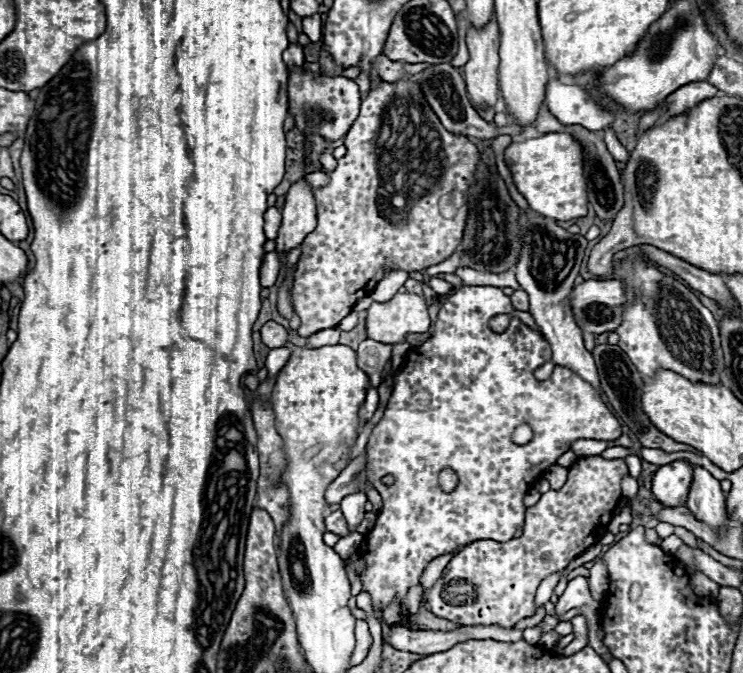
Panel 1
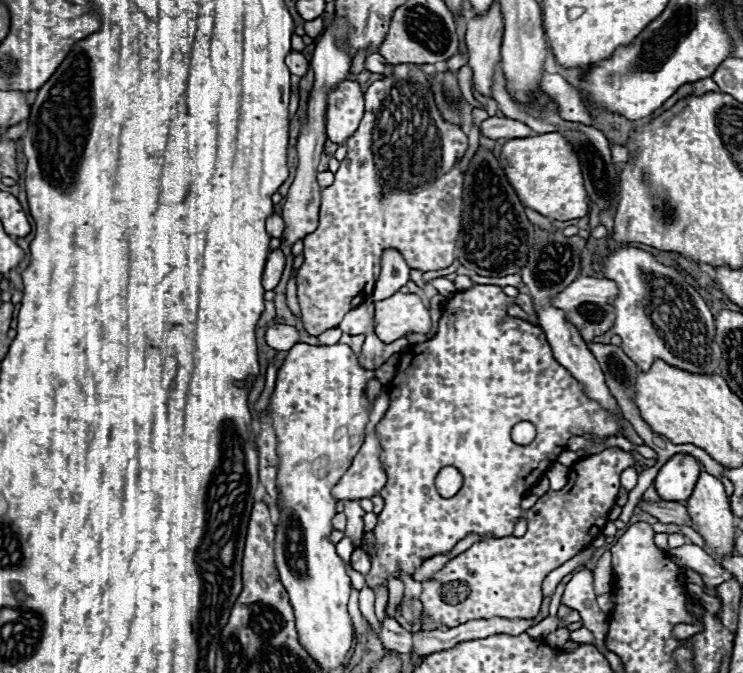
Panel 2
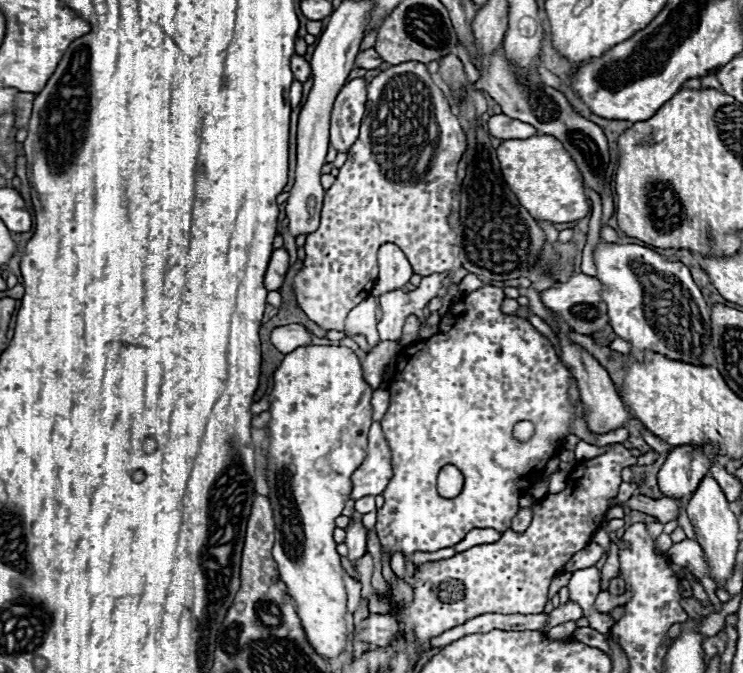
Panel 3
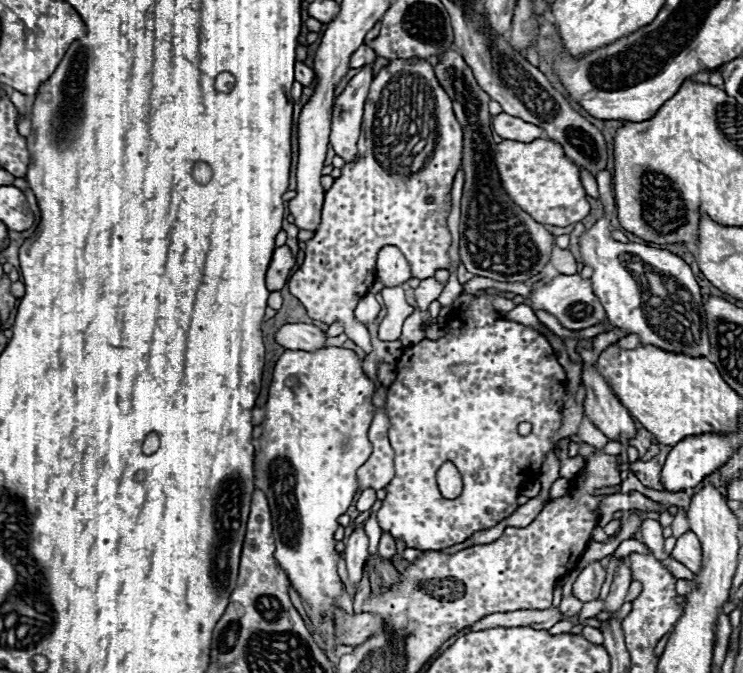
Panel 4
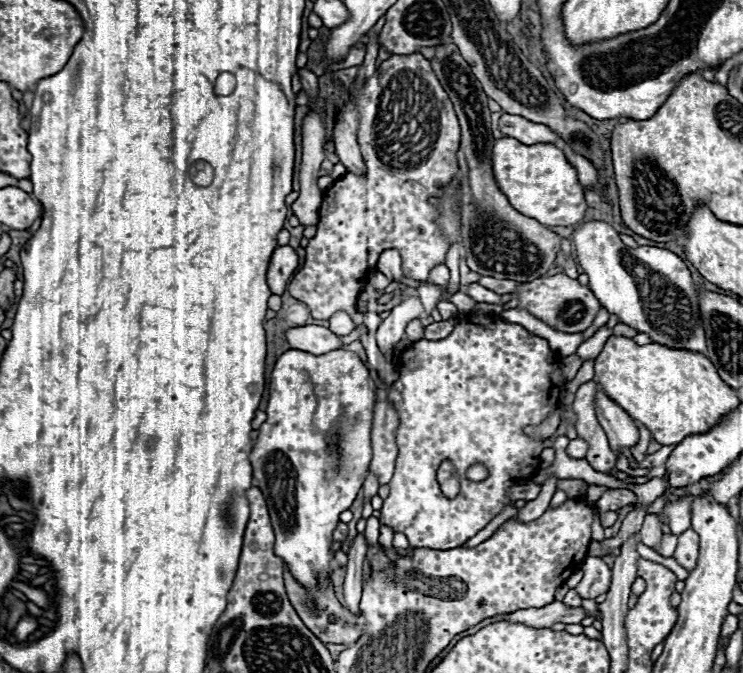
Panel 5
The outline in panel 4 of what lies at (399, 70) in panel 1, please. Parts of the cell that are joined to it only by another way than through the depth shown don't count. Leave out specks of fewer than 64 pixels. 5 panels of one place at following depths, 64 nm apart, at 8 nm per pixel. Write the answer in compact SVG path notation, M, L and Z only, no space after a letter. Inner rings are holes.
M362 44L354 54L352 54L352 58L350 58L350 68L362 68L364 64L368 64L368 62L374 62L376 60L376 54L374 54L374 50L370 48L370 46L366 46L366 44Z

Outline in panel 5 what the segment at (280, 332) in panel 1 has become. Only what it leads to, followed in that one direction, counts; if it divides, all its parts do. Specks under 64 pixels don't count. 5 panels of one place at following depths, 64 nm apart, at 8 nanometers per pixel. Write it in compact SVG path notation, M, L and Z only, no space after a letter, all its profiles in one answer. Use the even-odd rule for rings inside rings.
M316 324L290 328L286 332L286 338L288 338L292 348L312 352L312 354L326 354L326 352L332 352L332 350L344 348L338 334L334 334L330 328L316 326Z

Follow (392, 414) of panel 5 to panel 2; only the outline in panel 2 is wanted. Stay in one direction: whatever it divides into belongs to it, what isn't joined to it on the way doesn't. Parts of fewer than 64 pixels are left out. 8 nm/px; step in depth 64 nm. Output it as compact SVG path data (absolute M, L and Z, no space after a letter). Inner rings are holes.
M372 430L366 440L362 450L358 452L352 468L344 474L340 484L334 486L332 494L338 500L360 500L360 498L372 498L380 494L380 490L386 486L388 476L386 470L380 462L382 446Z

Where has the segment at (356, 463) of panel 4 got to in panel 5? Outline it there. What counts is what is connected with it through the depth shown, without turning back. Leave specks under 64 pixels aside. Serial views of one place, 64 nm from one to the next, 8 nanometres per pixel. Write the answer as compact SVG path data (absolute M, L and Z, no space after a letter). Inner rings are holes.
M288 350L278 358L272 370L270 400L266 408L268 418L258 428L260 434L250 452L254 468L252 484L258 486L266 498L276 534L276 554L290 566L294 578L304 586L324 586L332 576L332 532L340 522L340 512L352 506L372 460L370 432L374 402L376 384L364 362L348 350L334 350L328 354Z

